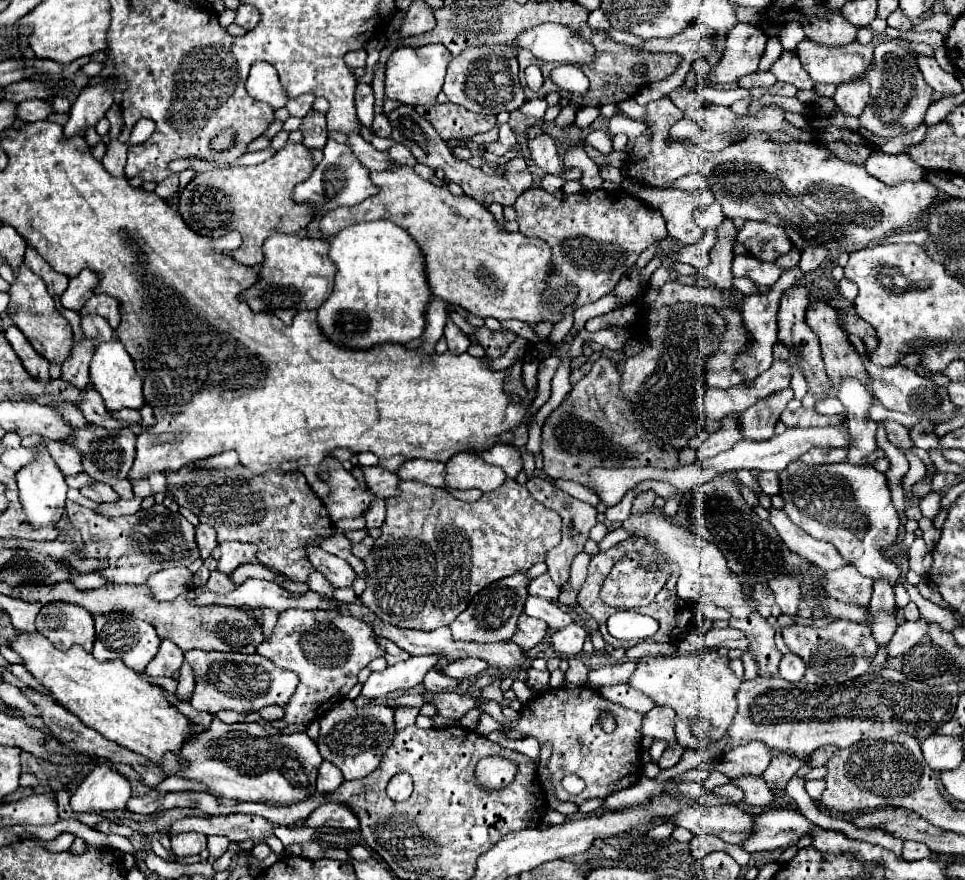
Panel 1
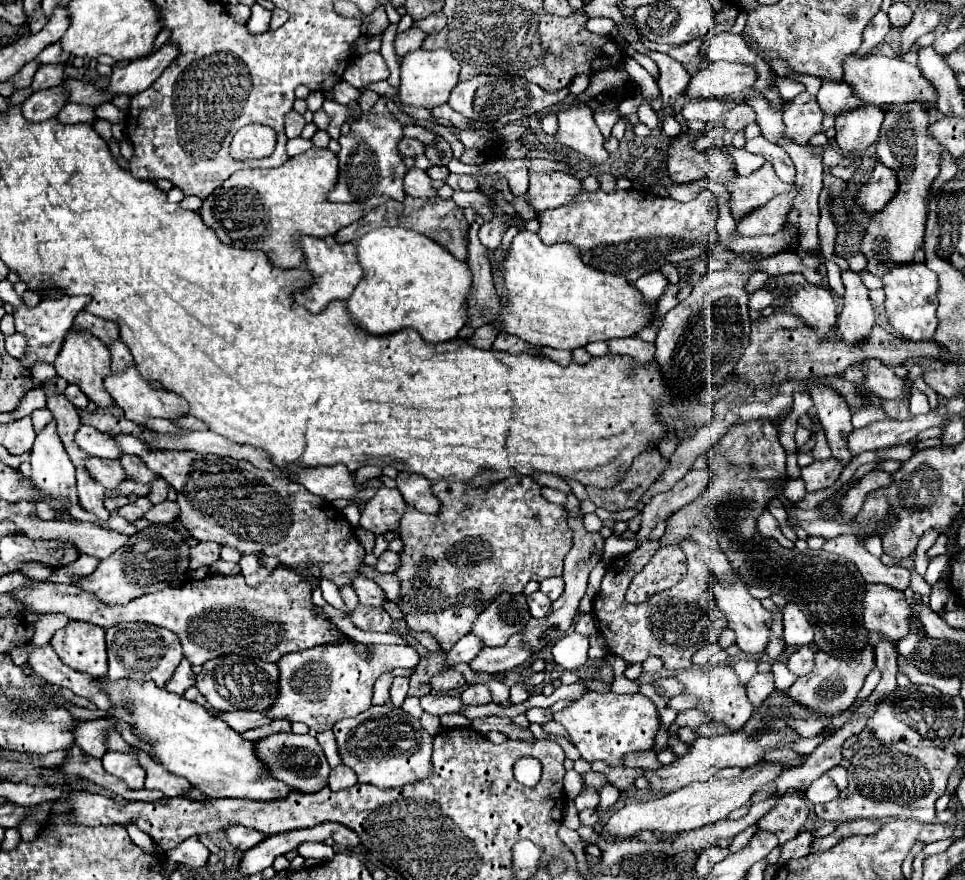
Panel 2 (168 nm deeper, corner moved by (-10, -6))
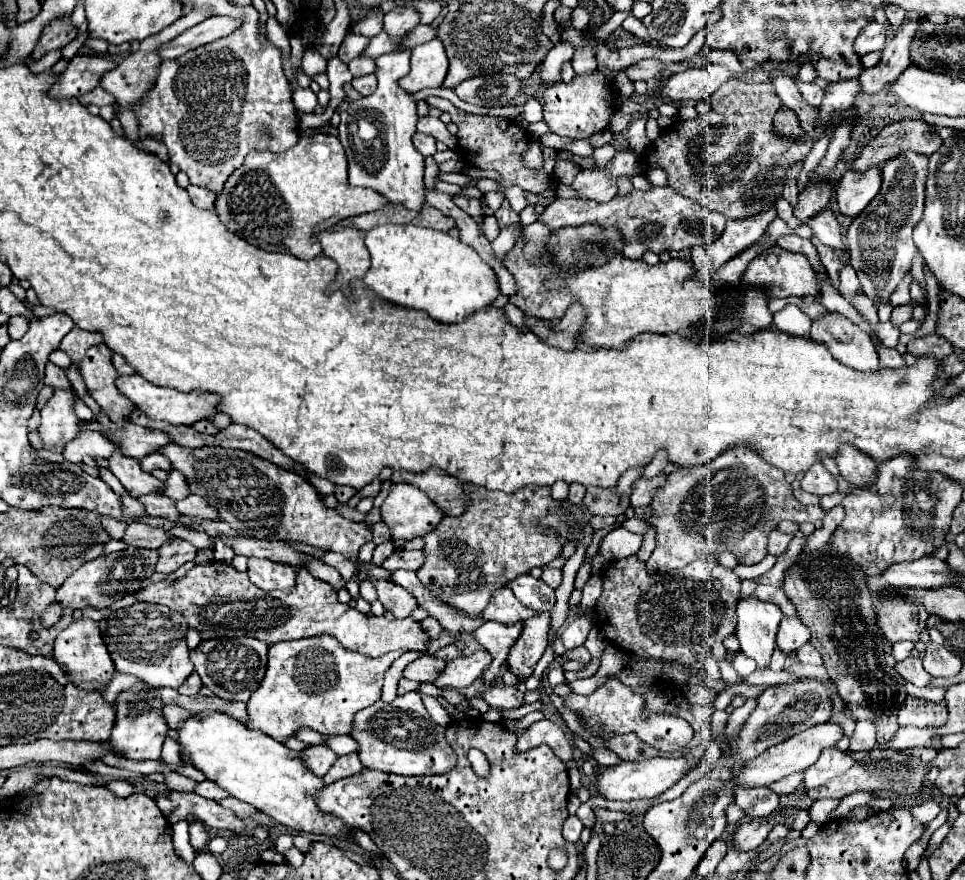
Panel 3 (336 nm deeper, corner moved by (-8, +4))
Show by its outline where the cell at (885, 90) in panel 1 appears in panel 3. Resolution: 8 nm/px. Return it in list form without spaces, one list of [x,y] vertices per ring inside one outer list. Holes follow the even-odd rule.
[[[901,154],[899,158],[885,162],[881,168],[883,184],[879,194],[869,206],[851,222],[847,230],[847,246],[851,252],[851,266],[857,272],[861,288],[873,302],[889,300],[901,278],[911,270],[917,248],[911,232],[923,216],[925,200],[925,178],[927,178],[927,156]]]

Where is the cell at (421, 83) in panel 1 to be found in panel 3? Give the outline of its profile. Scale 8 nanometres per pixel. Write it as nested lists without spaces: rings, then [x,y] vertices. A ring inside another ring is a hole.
[[[439,38],[413,48],[411,72],[399,80],[399,86],[407,92],[419,92],[423,88],[439,88],[447,76],[447,56]]]

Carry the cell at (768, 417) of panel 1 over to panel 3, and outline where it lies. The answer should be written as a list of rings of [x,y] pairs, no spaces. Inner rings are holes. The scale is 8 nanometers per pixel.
[[[733,448],[717,460],[691,470],[671,472],[651,500],[647,524],[657,532],[657,546],[647,560],[647,570],[667,572],[683,568],[707,554],[733,552],[739,564],[757,564],[767,556],[767,534],[781,522],[819,522],[825,516],[821,506],[803,506],[785,482],[785,474],[769,466],[747,448]]]

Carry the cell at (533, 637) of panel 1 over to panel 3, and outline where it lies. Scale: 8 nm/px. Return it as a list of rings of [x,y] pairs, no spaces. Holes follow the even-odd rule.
[[[479,650],[479,652],[471,654],[471,656],[449,660],[445,670],[441,672],[441,676],[437,680],[433,680],[433,684],[437,688],[463,688],[463,686],[471,686],[483,674],[483,670],[489,664],[491,664],[491,656],[485,650]]]

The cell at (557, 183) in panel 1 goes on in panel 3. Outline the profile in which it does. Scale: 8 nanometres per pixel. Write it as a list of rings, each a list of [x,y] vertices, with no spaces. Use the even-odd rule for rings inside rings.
[[[599,70],[583,76],[575,76],[569,84],[557,82],[549,84],[543,90],[545,98],[545,122],[549,124],[551,132],[567,138],[589,138],[595,132],[601,132],[607,128],[611,116],[615,114],[615,94],[611,88],[611,82],[607,80],[605,74]]]

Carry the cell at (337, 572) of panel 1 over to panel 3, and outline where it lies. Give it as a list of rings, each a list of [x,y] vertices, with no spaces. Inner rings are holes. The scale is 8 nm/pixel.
[[[375,582],[377,588],[377,596],[383,602],[385,610],[393,612],[395,618],[405,618],[411,616],[413,610],[417,608],[417,600],[413,598],[413,594],[409,594],[405,588],[397,586],[395,582]]]

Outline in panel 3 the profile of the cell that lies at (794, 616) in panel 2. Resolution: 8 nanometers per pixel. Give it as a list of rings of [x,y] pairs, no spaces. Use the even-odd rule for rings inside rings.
[[[799,616],[785,618],[777,632],[777,648],[787,656],[809,642],[809,630]]]

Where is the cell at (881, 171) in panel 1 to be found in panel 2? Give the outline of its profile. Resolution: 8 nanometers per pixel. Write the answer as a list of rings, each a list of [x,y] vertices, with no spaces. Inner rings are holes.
[[[877,160],[869,182],[859,192],[861,210],[879,212],[887,204],[887,200],[895,196],[895,188],[899,188],[899,184],[895,184],[895,172],[891,172],[891,168]]]

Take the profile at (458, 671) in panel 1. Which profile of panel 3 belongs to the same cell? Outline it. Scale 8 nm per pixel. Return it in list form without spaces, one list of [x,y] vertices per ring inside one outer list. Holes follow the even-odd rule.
[[[421,654],[403,670],[403,676],[417,682],[433,682],[443,668],[445,668],[445,660],[439,660],[439,658],[435,660],[435,656]]]

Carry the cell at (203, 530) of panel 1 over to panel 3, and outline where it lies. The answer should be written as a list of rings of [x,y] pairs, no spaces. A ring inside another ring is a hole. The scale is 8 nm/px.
[[[173,538],[173,542],[161,546],[159,550],[159,560],[155,564],[155,572],[171,574],[185,562],[193,560],[197,554],[197,548],[191,542],[185,542],[181,538]]]

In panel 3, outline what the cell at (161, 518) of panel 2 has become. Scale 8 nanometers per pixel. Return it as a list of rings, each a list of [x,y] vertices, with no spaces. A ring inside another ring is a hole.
[[[191,494],[185,500],[177,502],[177,510],[185,516],[197,516],[197,518],[209,518],[209,520],[217,520],[217,510],[213,510],[213,506],[209,506],[209,502],[205,502],[205,498]]]

